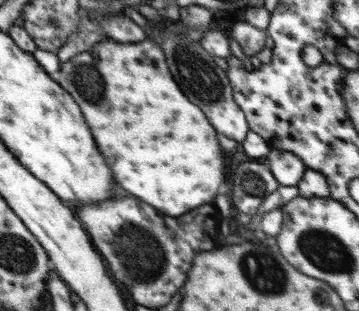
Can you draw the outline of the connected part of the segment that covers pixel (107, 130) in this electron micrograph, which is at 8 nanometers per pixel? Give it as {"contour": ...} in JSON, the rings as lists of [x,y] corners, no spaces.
{"contour":[[[151,37],[141,42],[99,41],[89,50],[62,63],[59,80],[69,92],[73,92],[73,96],[77,96],[77,104],[85,108],[85,120],[89,120],[89,128],[97,132],[97,144],[101,144],[101,152],[109,156],[113,172],[117,172],[117,184],[159,212],[181,216],[217,196],[219,186],[225,180],[223,154],[213,126],[199,106],[195,108],[195,104],[183,96],[169,72],[165,54],[161,52],[163,48],[159,46]]]}

